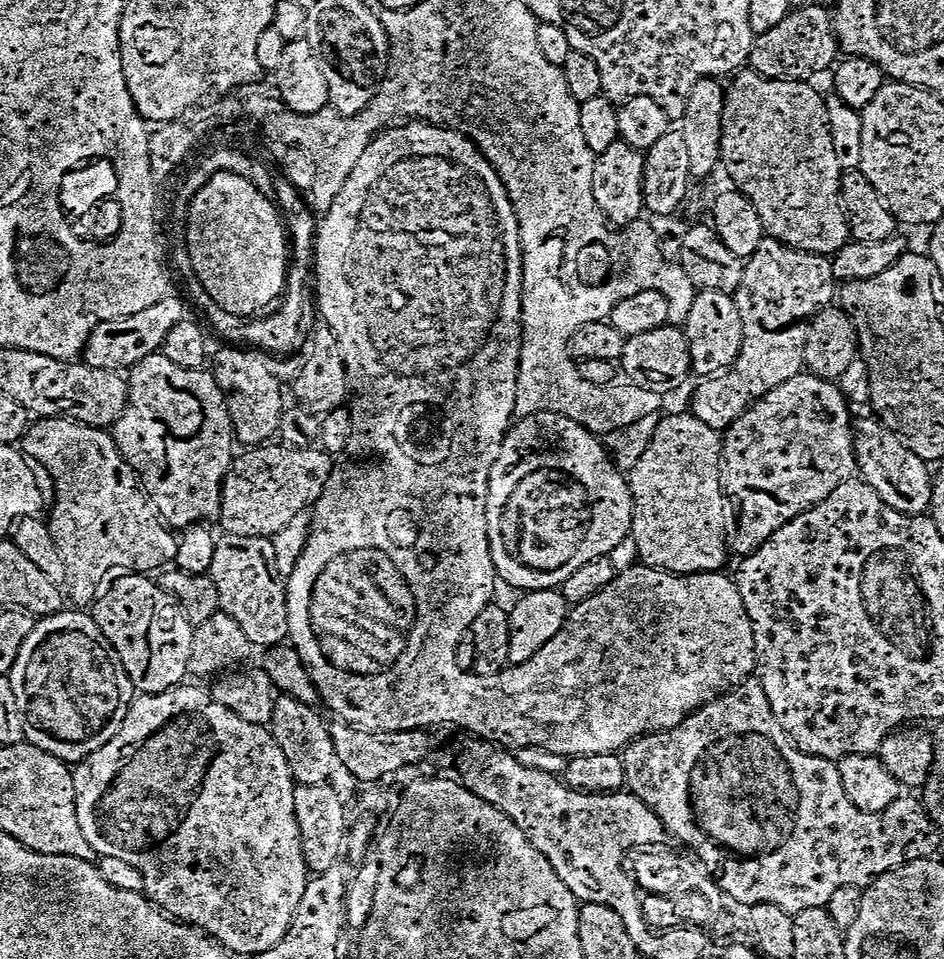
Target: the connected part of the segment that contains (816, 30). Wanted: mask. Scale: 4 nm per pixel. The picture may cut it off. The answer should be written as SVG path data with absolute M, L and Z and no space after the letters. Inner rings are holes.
M800 8L789 11L784 20L773 29L759 33L755 37L751 67L759 74L771 80L811 81L815 72L827 73L837 63L838 40L834 35L834 24L820 8Z

